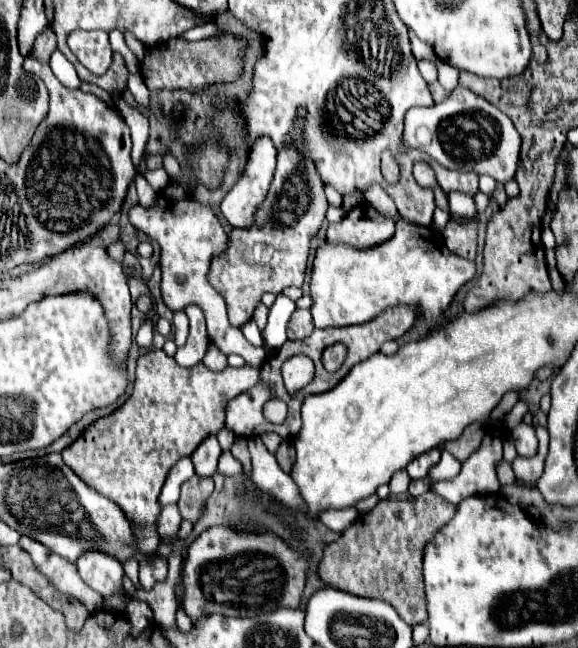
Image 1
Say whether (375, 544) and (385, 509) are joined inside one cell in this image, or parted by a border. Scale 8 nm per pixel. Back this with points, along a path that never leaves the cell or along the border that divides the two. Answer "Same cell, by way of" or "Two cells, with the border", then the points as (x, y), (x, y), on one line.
Same cell, by way of (385, 524)

